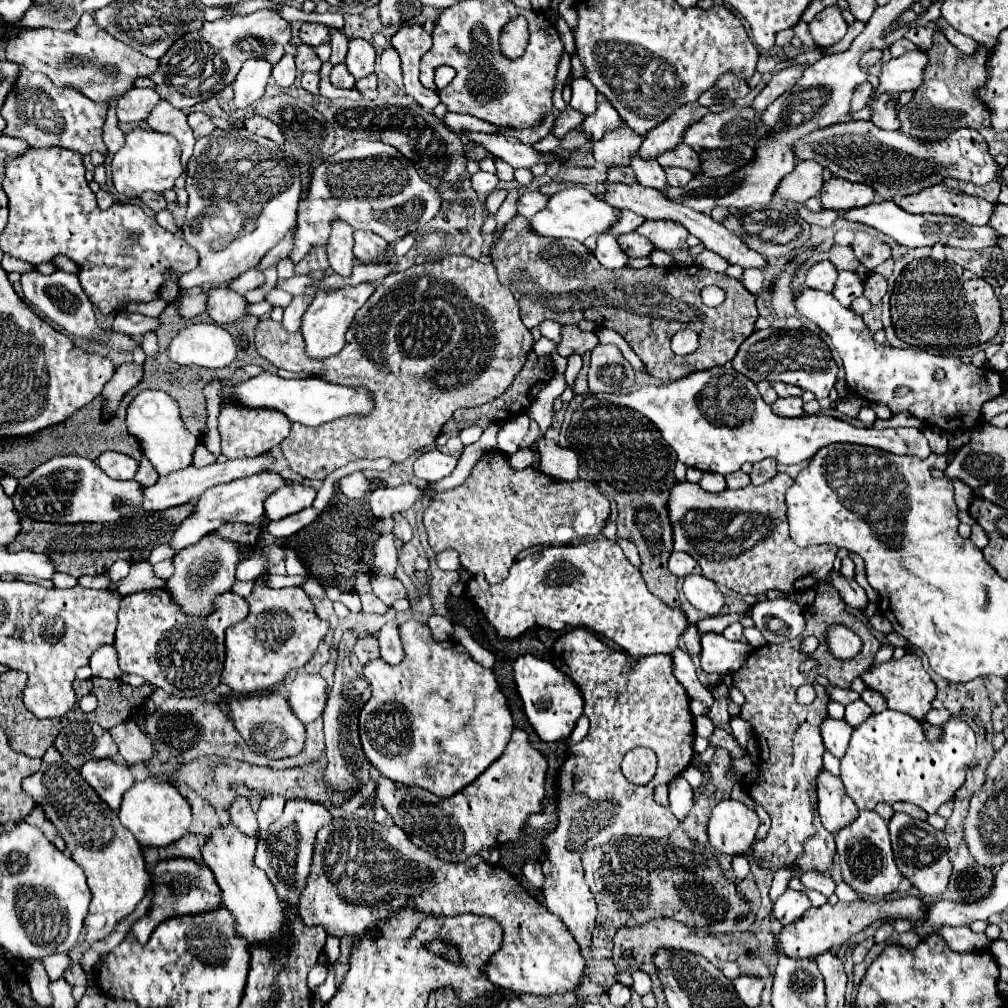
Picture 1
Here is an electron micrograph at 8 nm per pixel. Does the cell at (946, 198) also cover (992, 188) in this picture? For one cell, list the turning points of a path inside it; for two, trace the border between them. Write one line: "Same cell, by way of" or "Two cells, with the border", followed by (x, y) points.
Two cells, with the border (943, 184), (946, 187), (950, 187), (950, 189), (957, 189), (958, 191), (966, 192), (968, 195), (980, 197), (980, 199), (996, 204)

